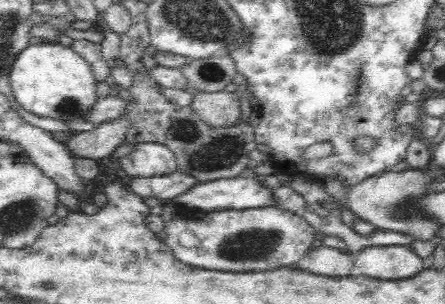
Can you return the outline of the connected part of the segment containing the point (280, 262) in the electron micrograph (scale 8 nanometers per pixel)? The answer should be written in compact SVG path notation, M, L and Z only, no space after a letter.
M175 203L163 206L161 218L167 237L164 240L168 248L172 249L176 258L185 265L194 265L218 272L252 273L252 271L272 271L280 267L295 267L312 247L317 238L317 230L307 223L304 217L289 213L280 208L268 207L259 209L225 210L218 212L200 212L195 220L181 219L176 214Z

